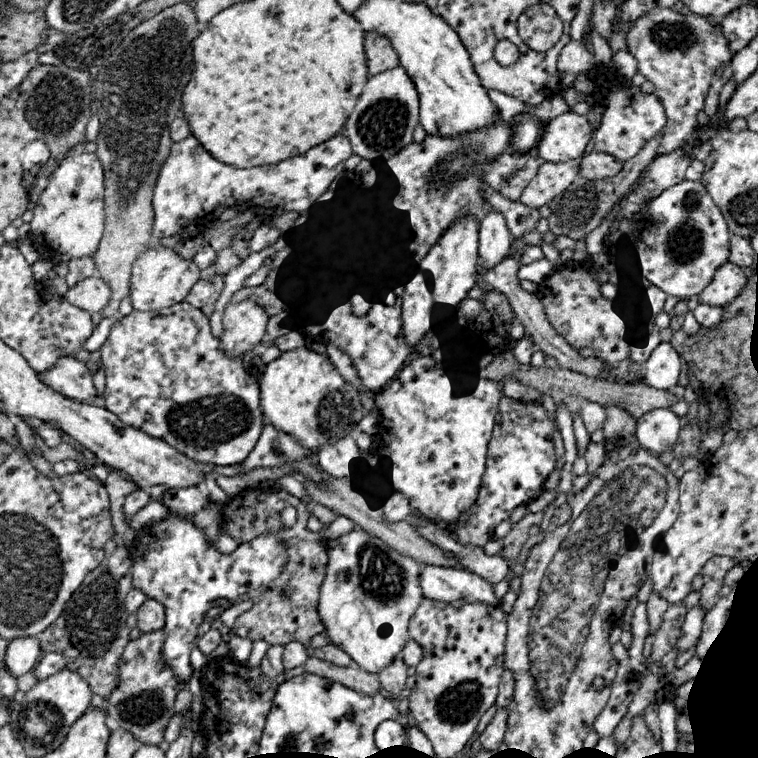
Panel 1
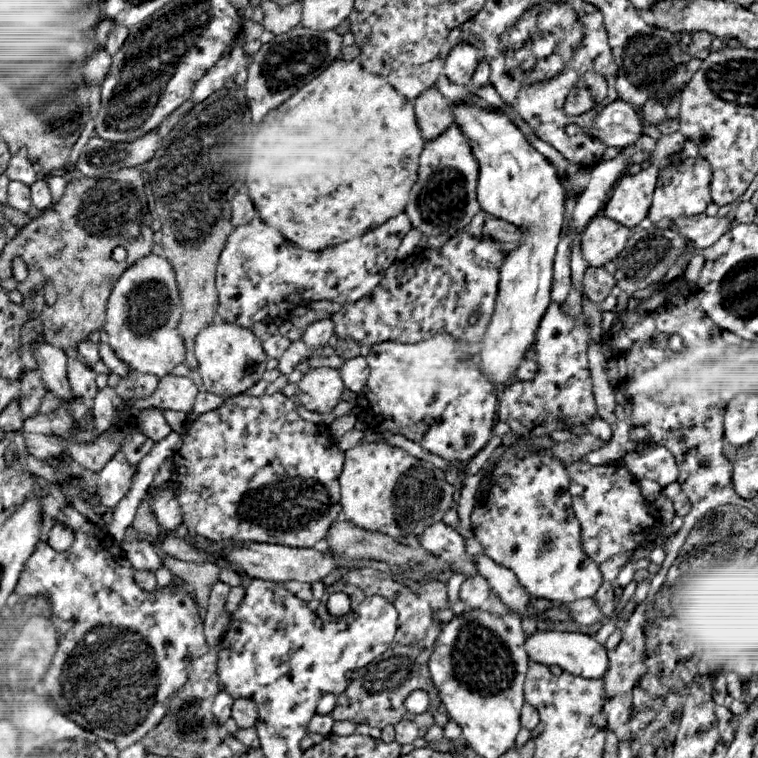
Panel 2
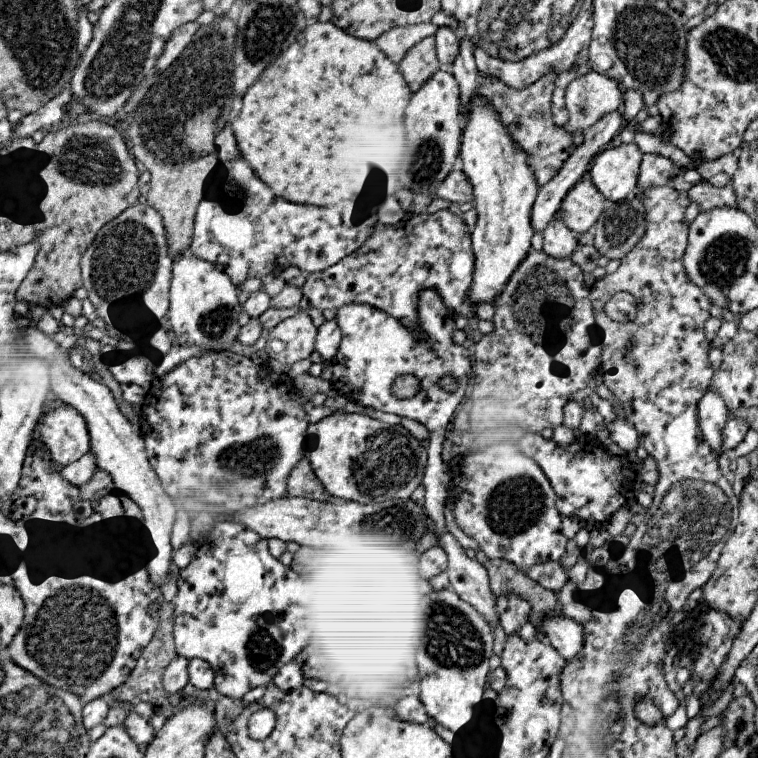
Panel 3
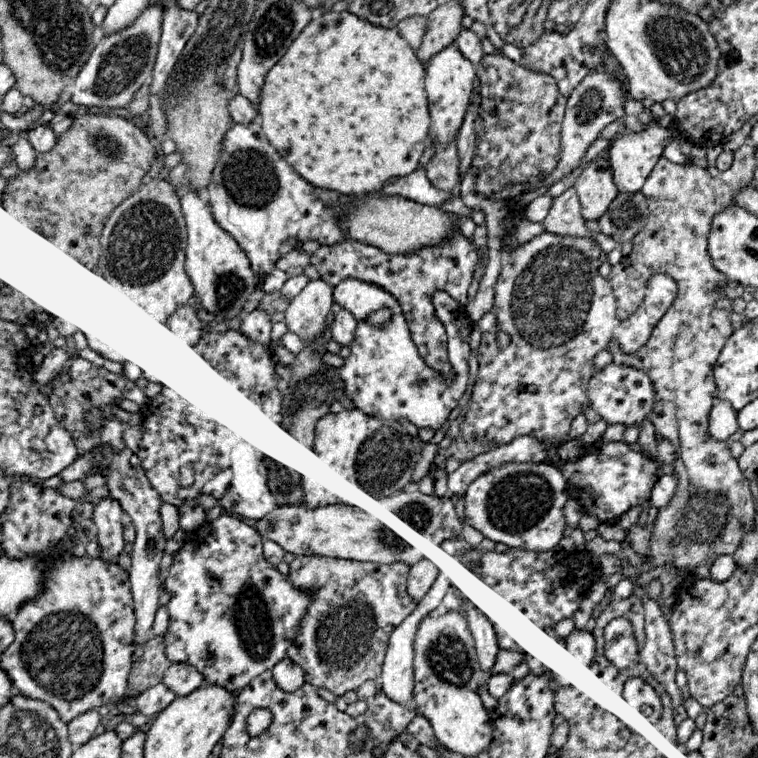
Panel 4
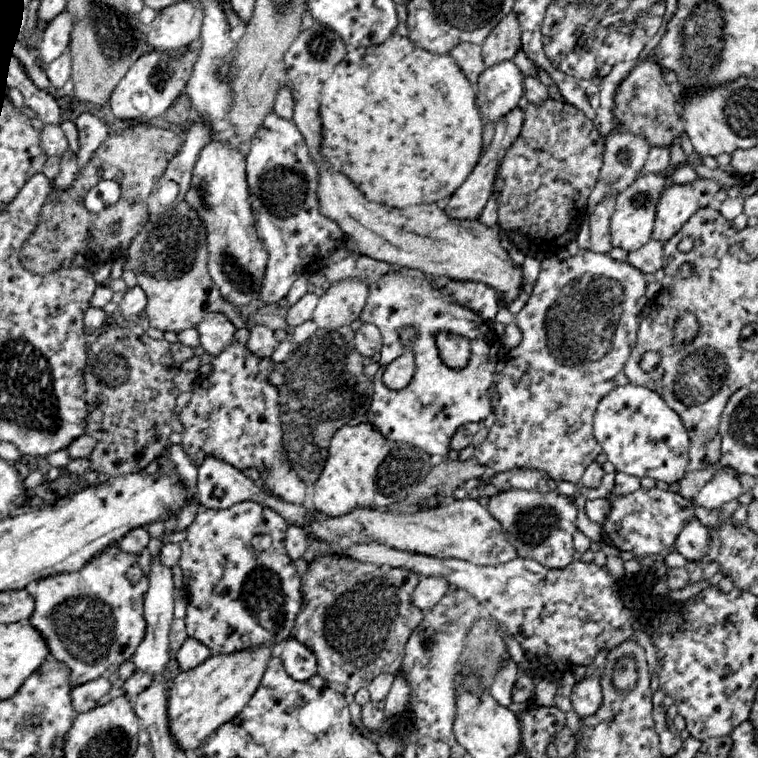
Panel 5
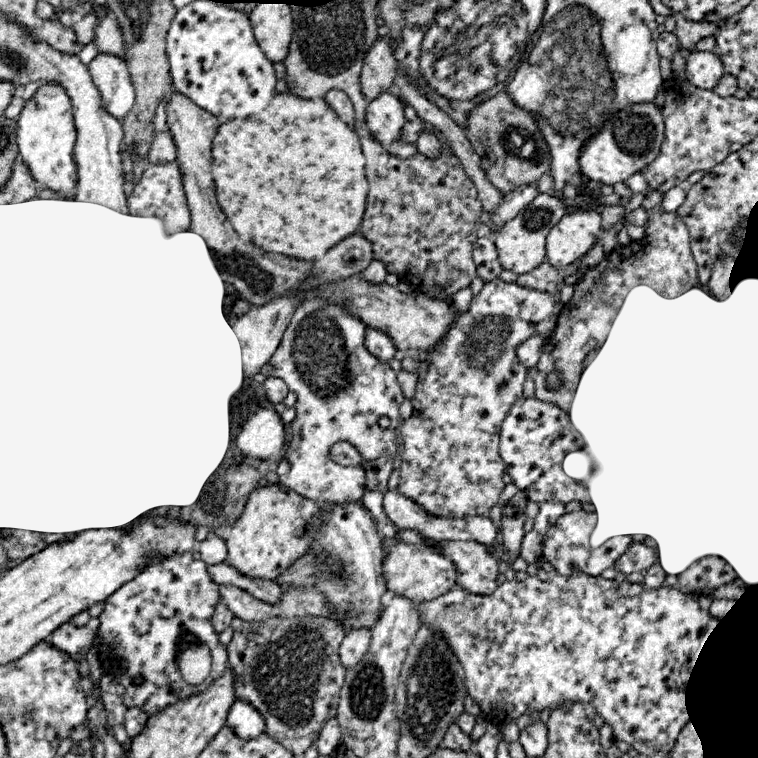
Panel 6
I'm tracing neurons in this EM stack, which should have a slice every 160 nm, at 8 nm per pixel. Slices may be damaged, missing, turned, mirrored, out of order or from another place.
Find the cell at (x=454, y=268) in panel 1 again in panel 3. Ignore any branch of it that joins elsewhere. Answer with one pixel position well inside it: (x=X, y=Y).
(x=504, y=187)

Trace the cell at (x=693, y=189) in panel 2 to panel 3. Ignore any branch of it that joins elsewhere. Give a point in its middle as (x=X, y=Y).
(x=655, y=170)

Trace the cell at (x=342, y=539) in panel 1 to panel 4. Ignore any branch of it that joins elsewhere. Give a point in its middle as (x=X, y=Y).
(x=445, y=672)

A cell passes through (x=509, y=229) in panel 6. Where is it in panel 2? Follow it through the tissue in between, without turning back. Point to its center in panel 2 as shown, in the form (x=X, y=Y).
(x=603, y=239)

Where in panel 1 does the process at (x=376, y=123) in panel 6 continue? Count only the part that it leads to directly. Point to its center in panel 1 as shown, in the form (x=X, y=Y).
(x=382, y=123)

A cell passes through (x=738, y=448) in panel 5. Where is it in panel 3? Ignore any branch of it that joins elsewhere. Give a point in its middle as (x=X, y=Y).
(x=740, y=381)

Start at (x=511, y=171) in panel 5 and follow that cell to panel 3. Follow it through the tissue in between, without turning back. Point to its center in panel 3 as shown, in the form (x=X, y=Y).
(x=526, y=113)

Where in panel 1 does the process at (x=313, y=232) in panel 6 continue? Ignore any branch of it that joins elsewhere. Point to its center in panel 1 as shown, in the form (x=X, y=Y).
(x=271, y=78)

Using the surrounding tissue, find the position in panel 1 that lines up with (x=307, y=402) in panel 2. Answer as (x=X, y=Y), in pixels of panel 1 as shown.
(x=231, y=316)

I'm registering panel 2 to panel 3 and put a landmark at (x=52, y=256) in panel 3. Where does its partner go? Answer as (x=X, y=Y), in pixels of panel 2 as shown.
(x=76, y=306)

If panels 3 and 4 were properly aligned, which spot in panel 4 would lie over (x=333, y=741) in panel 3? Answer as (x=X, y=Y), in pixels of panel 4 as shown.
(x=329, y=745)

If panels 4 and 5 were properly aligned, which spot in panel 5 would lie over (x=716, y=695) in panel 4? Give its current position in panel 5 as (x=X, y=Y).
(x=716, y=730)

